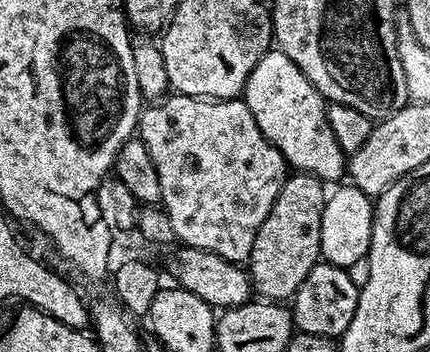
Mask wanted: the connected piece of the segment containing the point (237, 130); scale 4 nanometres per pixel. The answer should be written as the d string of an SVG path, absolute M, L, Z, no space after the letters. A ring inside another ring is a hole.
M171 93L162 101L144 106L139 113L138 138L143 140L161 181L161 207L173 221L173 233L184 247L196 247L217 253L230 263L246 264L261 221L269 217L277 193L289 174L283 154L257 129L253 113L242 98L201 99L193 95Z

